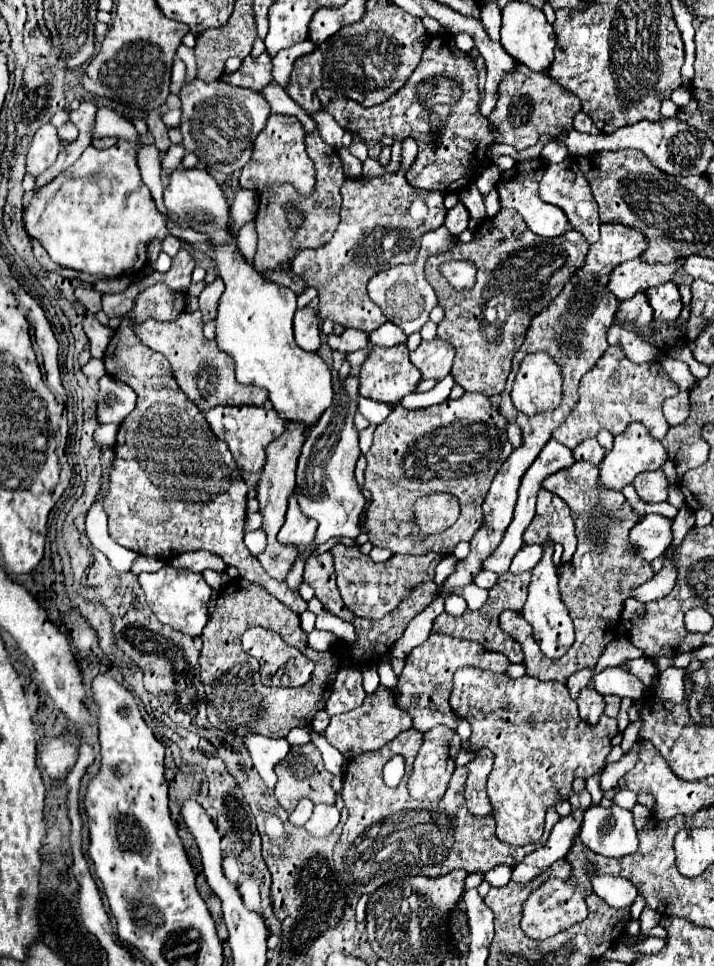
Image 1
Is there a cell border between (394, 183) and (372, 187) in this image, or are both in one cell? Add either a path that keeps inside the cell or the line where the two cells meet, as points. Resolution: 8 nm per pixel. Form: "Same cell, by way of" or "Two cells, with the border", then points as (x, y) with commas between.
Same cell, by way of (385, 189)

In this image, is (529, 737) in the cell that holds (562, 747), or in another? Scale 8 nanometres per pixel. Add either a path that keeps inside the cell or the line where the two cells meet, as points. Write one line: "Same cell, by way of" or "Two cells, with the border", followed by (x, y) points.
Same cell, by way of (546, 744)

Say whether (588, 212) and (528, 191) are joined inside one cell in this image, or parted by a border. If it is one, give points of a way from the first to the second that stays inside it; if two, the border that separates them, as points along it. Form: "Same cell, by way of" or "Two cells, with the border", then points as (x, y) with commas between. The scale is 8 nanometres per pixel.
Two cells, with the border (546, 166), (541, 179), (539, 179), (540, 198), (546, 204), (561, 208), (566, 218), (569, 219), (570, 228)

